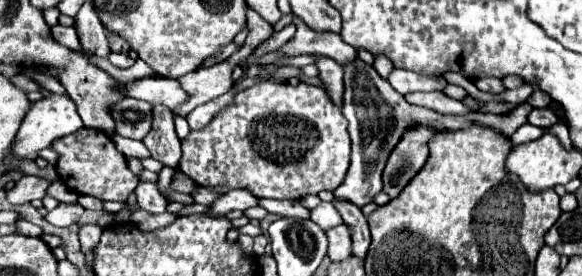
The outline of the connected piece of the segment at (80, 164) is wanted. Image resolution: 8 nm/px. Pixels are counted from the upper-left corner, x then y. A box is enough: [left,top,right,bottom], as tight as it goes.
[50,129,138,203]

